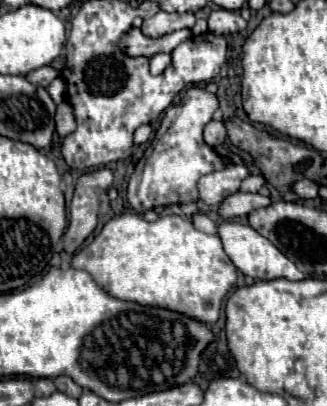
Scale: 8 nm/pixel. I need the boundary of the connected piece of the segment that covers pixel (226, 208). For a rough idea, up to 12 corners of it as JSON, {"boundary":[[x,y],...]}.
{"boundary":[[234,193],[222,201],[220,215],[246,219],[272,201],[260,193]]}

